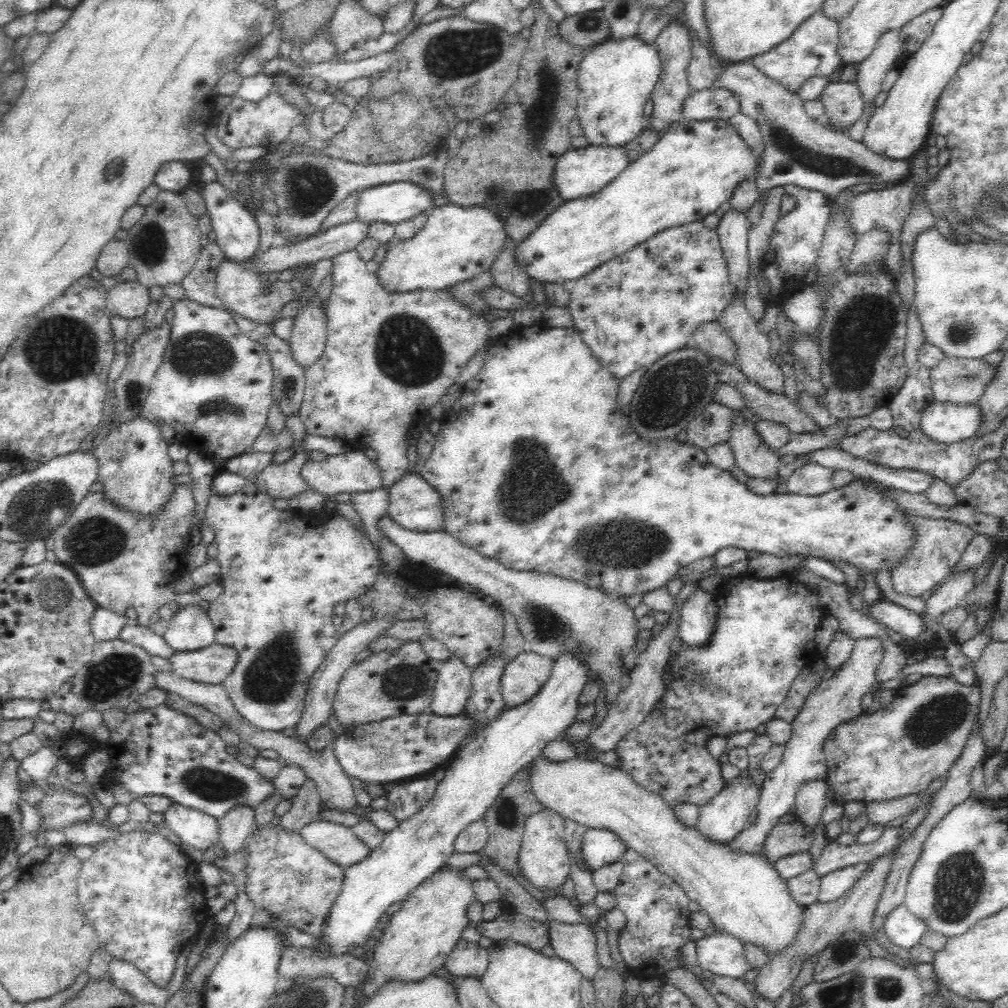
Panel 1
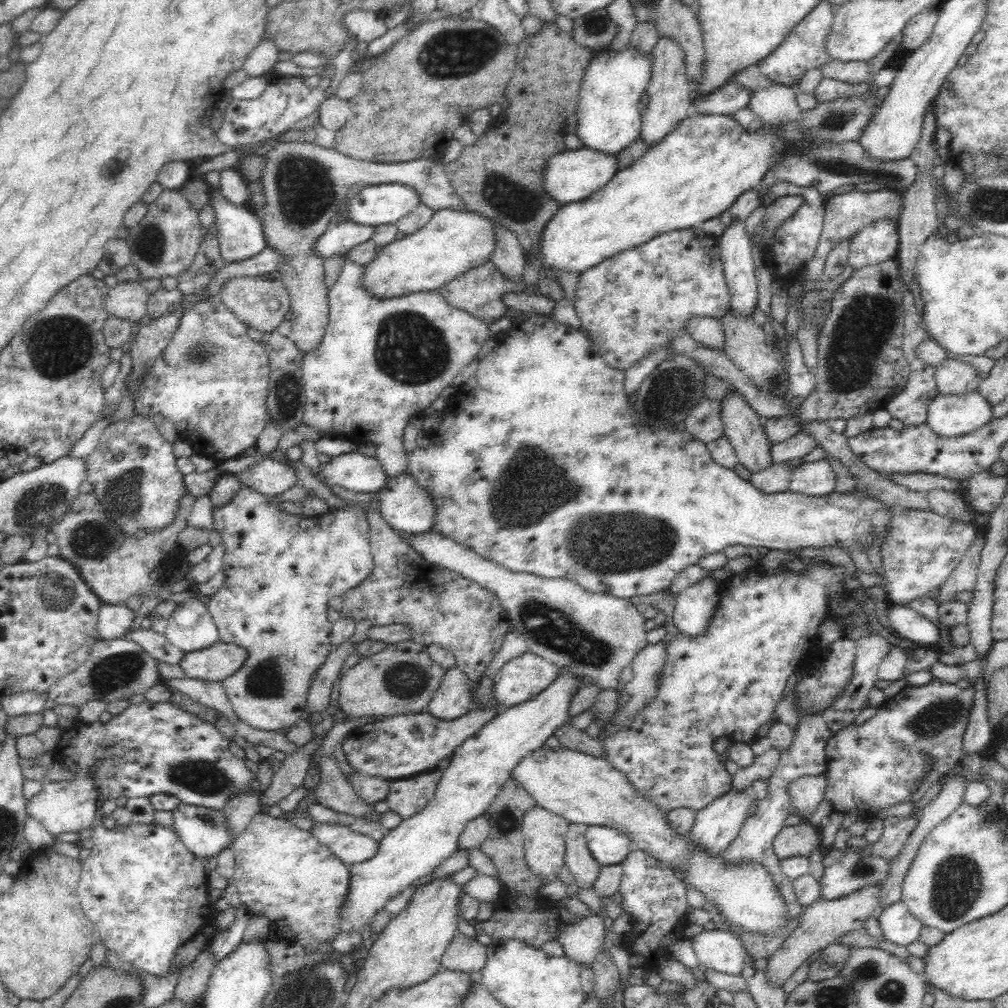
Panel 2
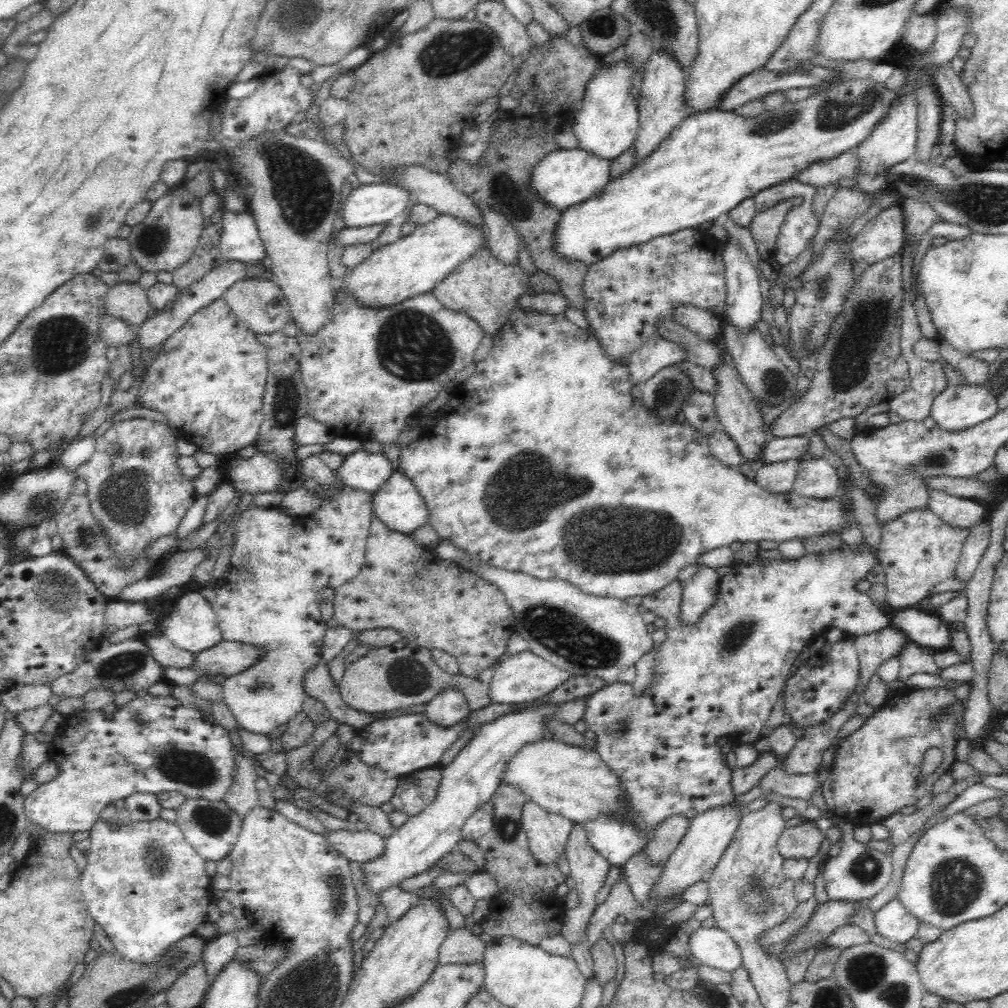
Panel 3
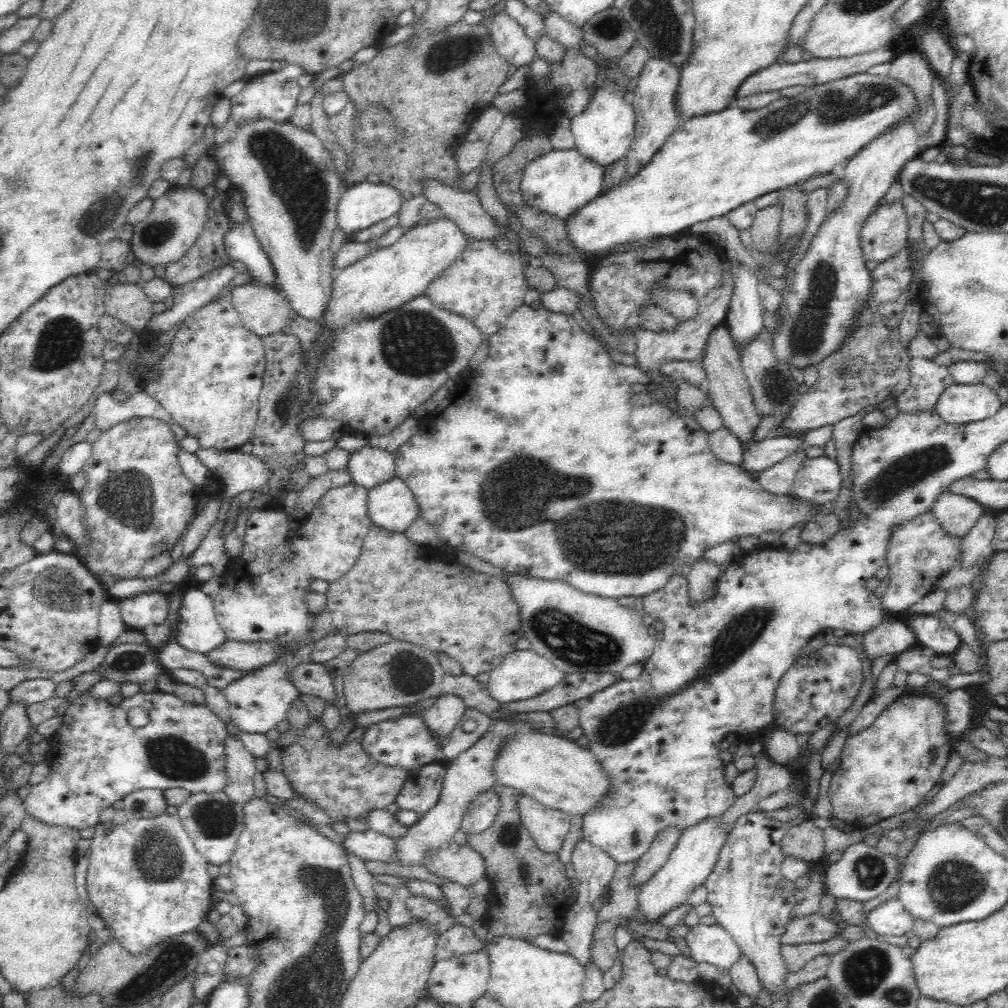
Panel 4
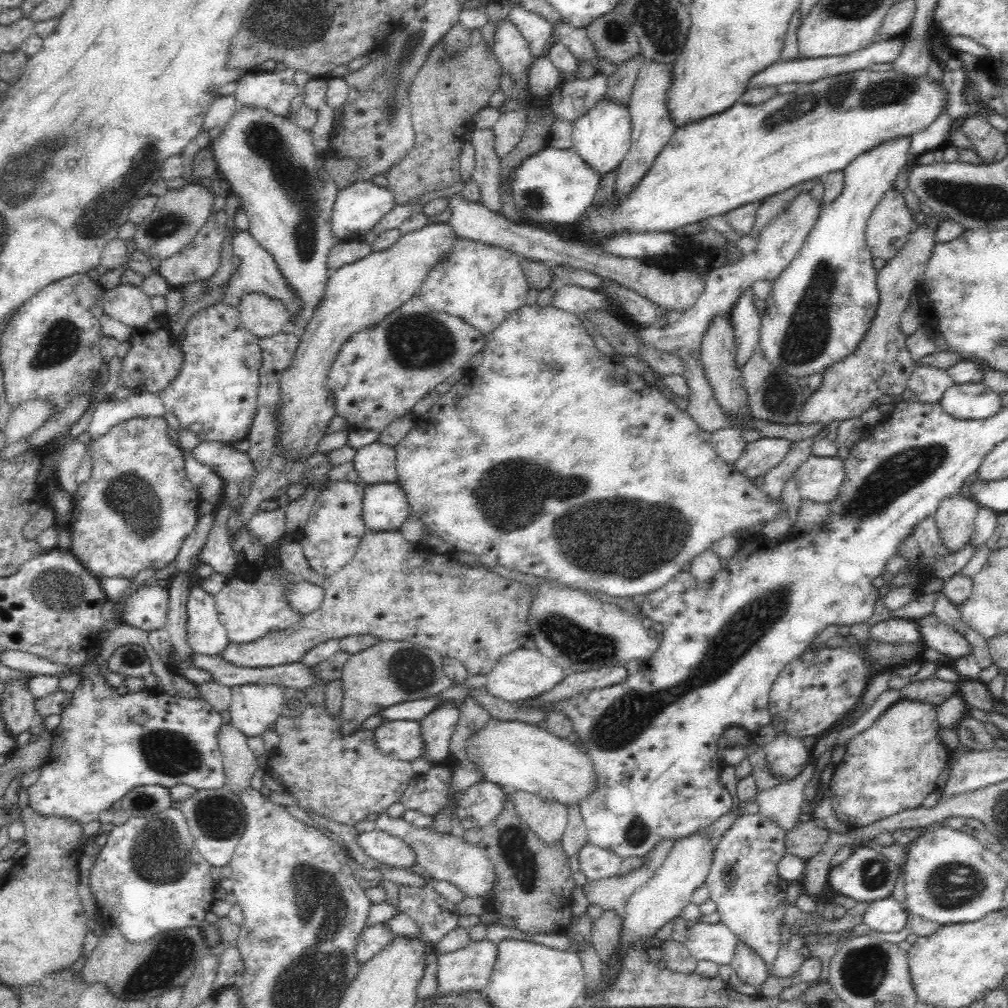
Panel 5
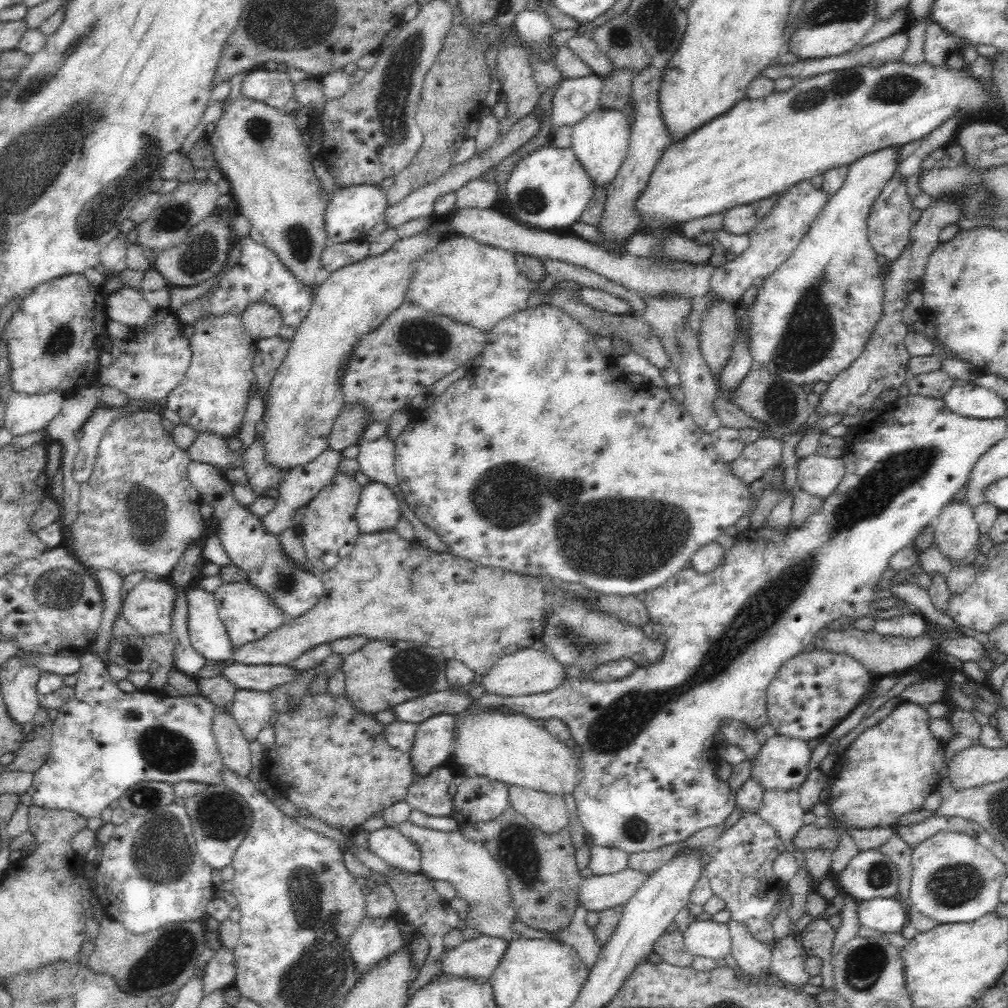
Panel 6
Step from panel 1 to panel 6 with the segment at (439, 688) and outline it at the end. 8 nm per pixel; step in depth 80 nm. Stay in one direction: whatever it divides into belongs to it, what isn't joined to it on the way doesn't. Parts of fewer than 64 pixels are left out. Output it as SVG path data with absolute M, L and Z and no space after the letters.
M440 712L417 725L414 748L409 756L416 775L430 775L456 752L456 714Z

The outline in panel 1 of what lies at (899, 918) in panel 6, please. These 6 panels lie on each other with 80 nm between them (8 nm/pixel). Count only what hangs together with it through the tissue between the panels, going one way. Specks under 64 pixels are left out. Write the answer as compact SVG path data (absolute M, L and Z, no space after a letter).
M904 904L889 912L882 929L896 946L905 949L918 944L922 935L928 930L927 924L912 914Z

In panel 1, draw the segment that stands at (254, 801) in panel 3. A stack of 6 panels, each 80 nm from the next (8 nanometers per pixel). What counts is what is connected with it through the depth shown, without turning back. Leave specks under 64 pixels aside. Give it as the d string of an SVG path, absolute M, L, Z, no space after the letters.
M234 808L219 820L218 841L225 854L232 855L245 846L246 839L253 831L254 814L252 808Z

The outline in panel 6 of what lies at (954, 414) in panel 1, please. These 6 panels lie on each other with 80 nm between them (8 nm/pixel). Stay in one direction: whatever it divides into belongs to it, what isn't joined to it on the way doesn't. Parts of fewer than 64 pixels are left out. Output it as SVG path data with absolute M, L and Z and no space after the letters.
M955 383L942 399L946 408L963 417L988 419L1007 414L1005 400L982 386Z

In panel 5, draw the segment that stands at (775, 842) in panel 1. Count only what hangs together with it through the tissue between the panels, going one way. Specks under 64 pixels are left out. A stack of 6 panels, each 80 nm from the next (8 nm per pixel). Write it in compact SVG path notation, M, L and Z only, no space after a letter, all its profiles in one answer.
M814 820L799 822L785 832L785 852L800 859L810 860L822 850L826 838L828 831L818 827Z

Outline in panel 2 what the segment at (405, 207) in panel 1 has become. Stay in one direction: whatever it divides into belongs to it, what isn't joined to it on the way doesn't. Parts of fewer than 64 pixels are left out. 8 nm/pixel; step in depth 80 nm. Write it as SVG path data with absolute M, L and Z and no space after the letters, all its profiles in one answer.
M388 183L365 186L349 204L349 219L374 227L395 223L421 202L419 194L406 184Z

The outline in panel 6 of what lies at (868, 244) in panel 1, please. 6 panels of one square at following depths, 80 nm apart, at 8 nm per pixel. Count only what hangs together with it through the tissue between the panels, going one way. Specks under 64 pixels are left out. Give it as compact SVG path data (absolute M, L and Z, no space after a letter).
M898 171L895 176L887 182L883 191L876 197L867 218L867 233L869 244L877 256L883 256L888 262L892 262L900 256L910 241L910 234L913 227L910 221L910 210L913 207L906 191L906 180L900 177Z

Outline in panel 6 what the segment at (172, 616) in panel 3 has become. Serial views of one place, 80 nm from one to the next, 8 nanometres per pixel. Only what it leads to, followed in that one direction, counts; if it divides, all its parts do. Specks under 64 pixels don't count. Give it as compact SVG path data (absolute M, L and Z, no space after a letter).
M200 587L186 593L187 627L192 647L206 660L230 660L232 643L219 617L214 595Z

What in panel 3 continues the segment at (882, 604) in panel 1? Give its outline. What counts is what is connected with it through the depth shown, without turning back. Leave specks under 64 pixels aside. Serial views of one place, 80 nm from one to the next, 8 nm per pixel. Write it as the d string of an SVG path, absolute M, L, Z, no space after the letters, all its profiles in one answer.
M908 607L908 608L898 608L892 614L892 619L890 621L890 626L900 629L904 632L907 638L919 644L921 647L929 646L935 651L942 651L944 649L950 648L950 624L945 623L936 615L930 615L930 613L925 613L920 610L920 608Z

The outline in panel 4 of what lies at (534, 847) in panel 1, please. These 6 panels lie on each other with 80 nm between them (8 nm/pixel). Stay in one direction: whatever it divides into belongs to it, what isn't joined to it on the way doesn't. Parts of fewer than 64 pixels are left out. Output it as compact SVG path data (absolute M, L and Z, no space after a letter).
M526 795L521 796L518 809L521 822L534 840L536 849L546 854L557 853L566 840L572 817L542 806Z

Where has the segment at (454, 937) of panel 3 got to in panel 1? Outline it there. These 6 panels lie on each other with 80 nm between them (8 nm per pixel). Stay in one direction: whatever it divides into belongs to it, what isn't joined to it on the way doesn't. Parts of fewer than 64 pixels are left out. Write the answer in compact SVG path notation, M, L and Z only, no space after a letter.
M462 938L447 956L443 967L454 976L480 978L488 965L488 949Z

